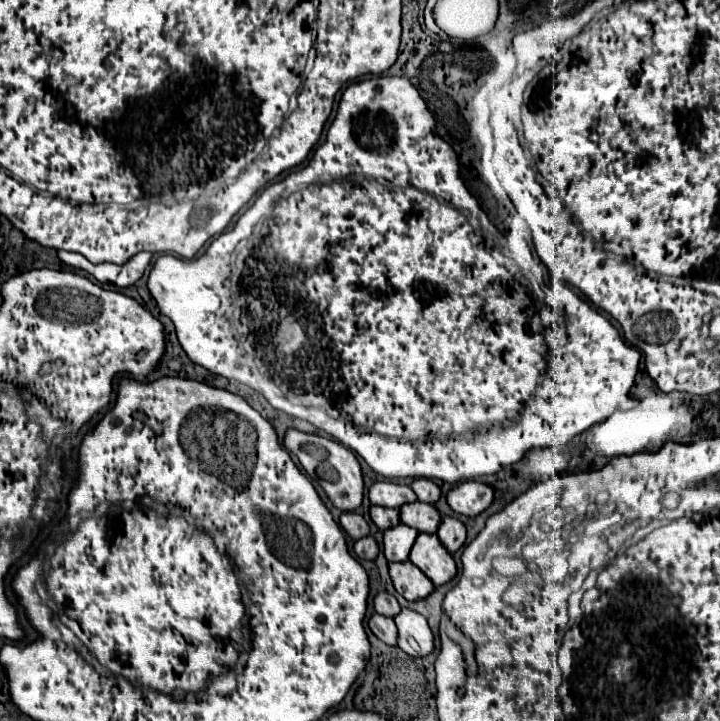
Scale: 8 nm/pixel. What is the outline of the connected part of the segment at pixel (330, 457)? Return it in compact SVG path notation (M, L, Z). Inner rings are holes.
M290 429L286 433L282 445L300 459L306 475L312 481L320 483L320 487L326 491L326 495L334 507L338 507L340 511L356 511L360 507L360 503L364 499L362 467L350 449L346 449L344 445L340 445L334 439L320 437L320 435L308 435L308 433L302 433L296 429Z

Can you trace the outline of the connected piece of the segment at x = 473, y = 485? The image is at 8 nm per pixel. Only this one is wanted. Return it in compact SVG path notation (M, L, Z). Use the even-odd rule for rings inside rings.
M462 481L458 487L450 489L448 493L448 505L466 517L476 517L484 509L490 507L494 499L492 487L480 481Z

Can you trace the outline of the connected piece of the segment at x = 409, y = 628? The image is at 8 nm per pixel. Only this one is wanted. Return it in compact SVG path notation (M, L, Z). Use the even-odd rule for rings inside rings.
M402 609L394 617L396 627L398 627L398 647L412 655L412 657L426 657L434 651L434 635L428 625L428 621L412 611L412 609Z

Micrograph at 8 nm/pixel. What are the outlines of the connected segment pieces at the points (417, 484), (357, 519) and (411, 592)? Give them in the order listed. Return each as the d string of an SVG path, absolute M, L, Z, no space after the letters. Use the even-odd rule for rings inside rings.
M414 479L412 489L414 489L418 501L422 501L422 503L434 505L440 499L440 487L430 479Z
M342 513L342 515L340 515L340 525L344 527L344 531L346 531L354 541L370 535L368 523L366 523L364 517L358 515L358 513Z
M410 561L390 563L388 569L390 569L390 577L392 577L392 583L394 583L394 589L406 601L426 599L434 591L434 583Z

